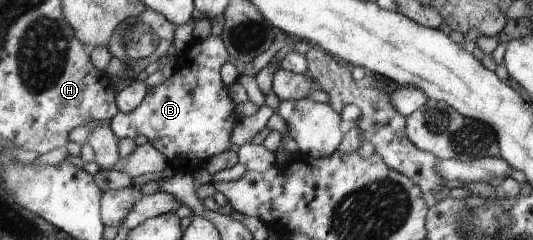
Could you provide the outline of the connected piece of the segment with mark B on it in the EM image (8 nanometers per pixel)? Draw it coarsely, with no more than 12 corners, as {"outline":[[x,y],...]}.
{"outline":[[192,41],[109,128],[192,175],[232,148],[228,48]]}

